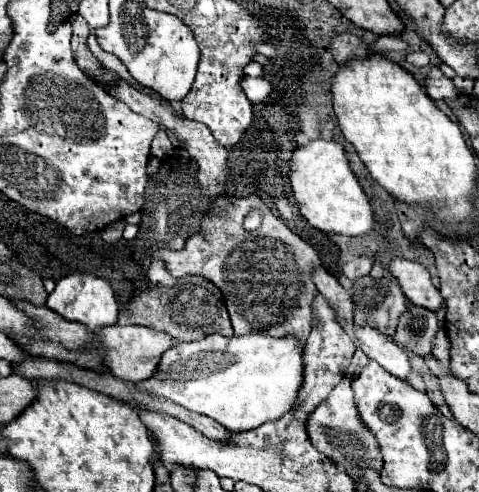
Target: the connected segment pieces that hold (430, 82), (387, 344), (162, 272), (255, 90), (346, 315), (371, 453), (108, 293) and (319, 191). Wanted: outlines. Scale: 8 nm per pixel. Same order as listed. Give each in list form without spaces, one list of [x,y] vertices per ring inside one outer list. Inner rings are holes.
[[[434,67],[430,71],[430,75],[426,77],[426,87],[428,87],[428,95],[432,99],[456,99],[460,95],[456,91],[456,87],[452,85],[452,81],[448,77],[444,77],[438,67]]]
[[[352,325],[354,335],[356,335],[356,345],[374,361],[378,361],[388,373],[392,373],[394,377],[408,381],[410,377],[410,359],[408,355],[402,351],[402,347],[398,347],[392,339],[380,335],[376,329],[372,327],[358,327]]]
[[[154,259],[150,269],[148,269],[148,279],[158,285],[158,287],[174,287],[174,283],[178,283],[176,277],[170,275],[166,263],[162,263],[162,259]]]
[[[244,77],[242,79],[242,91],[246,93],[246,99],[252,105],[260,105],[262,101],[266,101],[266,97],[272,91],[272,85],[266,79],[252,79],[252,77]]]
[[[322,267],[318,271],[314,271],[312,279],[314,279],[314,285],[318,287],[318,291],[328,299],[332,311],[336,313],[336,319],[344,321],[344,323],[350,323],[352,313],[354,313],[350,293],[330,273],[326,273]]]
[[[344,377],[332,389],[332,393],[308,415],[306,429],[308,429],[308,437],[310,437],[312,445],[320,453],[330,457],[348,475],[350,475],[350,471],[354,471],[358,467],[374,467],[374,471],[378,471],[378,473],[382,471],[382,451],[378,447],[378,439],[362,423],[362,419],[358,415],[358,407],[354,403],[354,395],[352,395],[352,387],[350,387],[348,377]]]
[[[72,273],[72,275],[62,277],[56,283],[56,289],[48,295],[48,307],[68,321],[82,323],[88,331],[116,325],[118,321],[118,301],[110,283],[88,273]]]
[[[316,139],[304,147],[294,151],[294,159],[290,165],[290,183],[294,197],[298,201],[300,213],[306,221],[324,231],[324,233],[338,233],[338,235],[366,235],[376,227],[376,215],[368,195],[364,193],[358,177],[354,175],[348,159],[346,149],[342,143]]]

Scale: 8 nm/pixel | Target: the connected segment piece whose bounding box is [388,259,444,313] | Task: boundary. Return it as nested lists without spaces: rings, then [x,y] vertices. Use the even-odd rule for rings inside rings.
[[[392,259],[388,269],[398,279],[406,297],[414,305],[422,305],[434,313],[442,307],[444,299],[442,299],[440,291],[434,287],[430,273],[424,265],[408,261],[408,259]]]

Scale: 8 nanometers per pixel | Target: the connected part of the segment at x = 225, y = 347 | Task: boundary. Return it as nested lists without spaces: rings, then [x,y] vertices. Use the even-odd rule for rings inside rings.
[[[250,333],[242,337],[206,335],[198,341],[176,343],[162,355],[152,379],[134,383],[134,387],[170,399],[192,413],[208,415],[232,433],[242,433],[290,411],[300,383],[302,347],[298,341]]]

